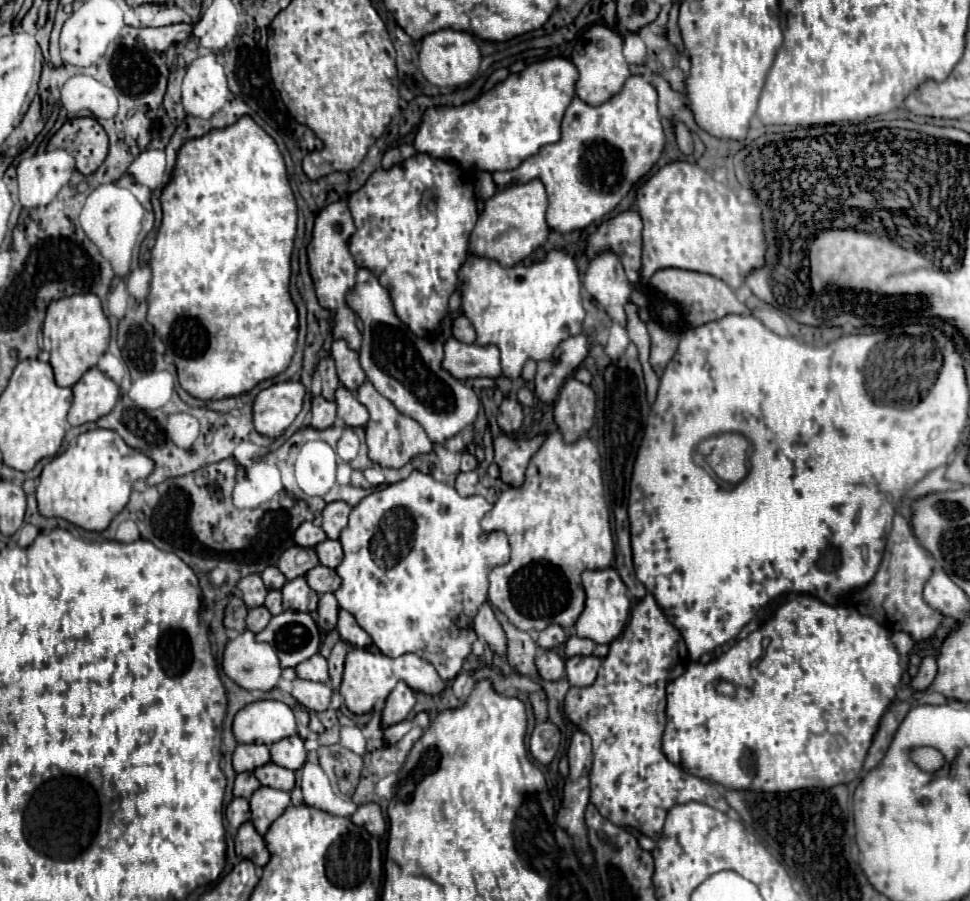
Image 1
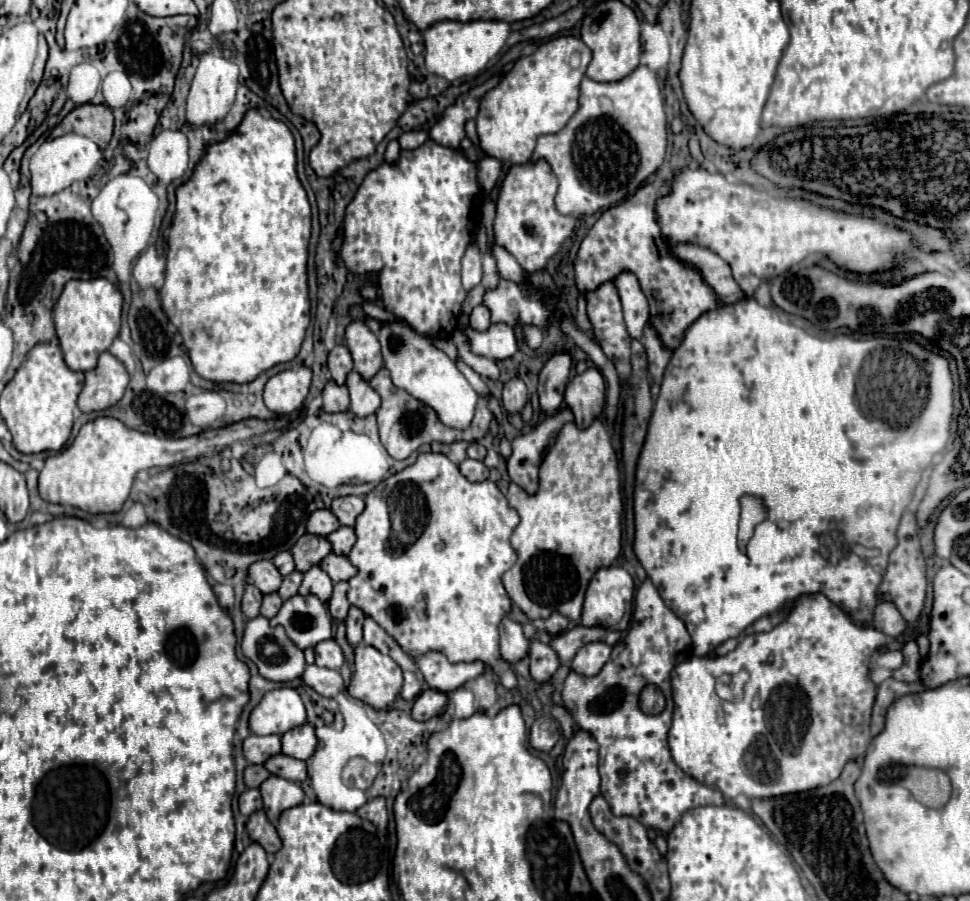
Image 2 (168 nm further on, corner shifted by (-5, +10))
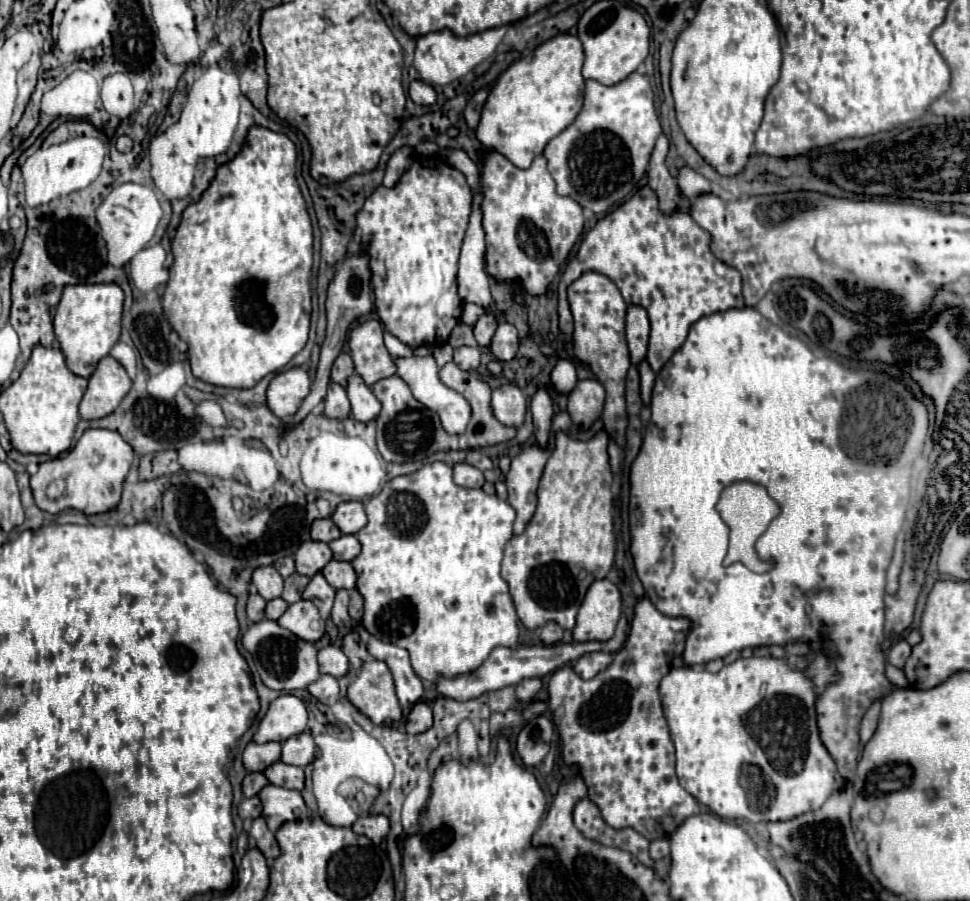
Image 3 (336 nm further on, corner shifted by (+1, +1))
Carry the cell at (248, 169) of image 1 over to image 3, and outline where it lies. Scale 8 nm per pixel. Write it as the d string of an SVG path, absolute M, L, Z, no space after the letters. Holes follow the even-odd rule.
M252 127L242 151L226 165L222 165L210 183L210 187L204 191L202 199L190 207L186 207L178 233L172 241L172 253L174 263L170 267L170 281L166 285L166 291L162 295L164 315L170 321L172 329L188 343L188 357L192 365L192 373L218 387L238 387L238 389L250 389L254 387L264 375L274 373L282 369L296 353L302 351L308 339L310 331L310 313L312 313L312 291L310 291L310 271L312 271L312 221L306 209L306 201L300 193L298 181L296 181L296 145L284 135L274 133L264 127Z

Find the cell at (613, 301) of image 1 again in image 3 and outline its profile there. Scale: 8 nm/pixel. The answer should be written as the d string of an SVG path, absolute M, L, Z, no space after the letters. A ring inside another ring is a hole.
M630 305L626 315L626 339L630 349L630 361L638 365L646 357L648 349L648 337L650 337L650 321L642 307Z

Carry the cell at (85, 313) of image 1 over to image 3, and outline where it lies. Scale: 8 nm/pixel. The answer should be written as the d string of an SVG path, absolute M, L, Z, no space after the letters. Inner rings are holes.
M116 283L100 285L68 285L56 307L54 331L60 341L60 347L66 355L68 369L80 377L90 377L102 357L120 339L120 319L122 319L124 291Z

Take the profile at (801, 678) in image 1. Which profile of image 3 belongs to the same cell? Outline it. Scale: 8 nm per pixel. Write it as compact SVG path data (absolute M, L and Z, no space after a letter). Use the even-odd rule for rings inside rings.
M774 657L736 659L718 673L686 665L670 669L660 681L660 697L676 745L680 785L722 819L744 819L750 823L788 821L820 809L840 789L840 777L834 759L820 741L812 687L812 681L800 669L790 669L784 659Z

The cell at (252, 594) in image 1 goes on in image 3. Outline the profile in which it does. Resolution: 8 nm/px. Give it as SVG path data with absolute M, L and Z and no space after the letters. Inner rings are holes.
M258 567L252 575L252 585L266 601L270 601L282 595L284 577L274 567Z

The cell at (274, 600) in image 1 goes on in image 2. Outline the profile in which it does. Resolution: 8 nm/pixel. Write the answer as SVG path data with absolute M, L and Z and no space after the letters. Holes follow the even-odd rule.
M294 570L292 574L288 574L288 576L284 578L282 586L278 588L278 596L280 596L282 600L288 600L288 598L292 598L292 596L298 592L298 588L300 588L300 582L302 582L302 574L300 574L298 570Z

